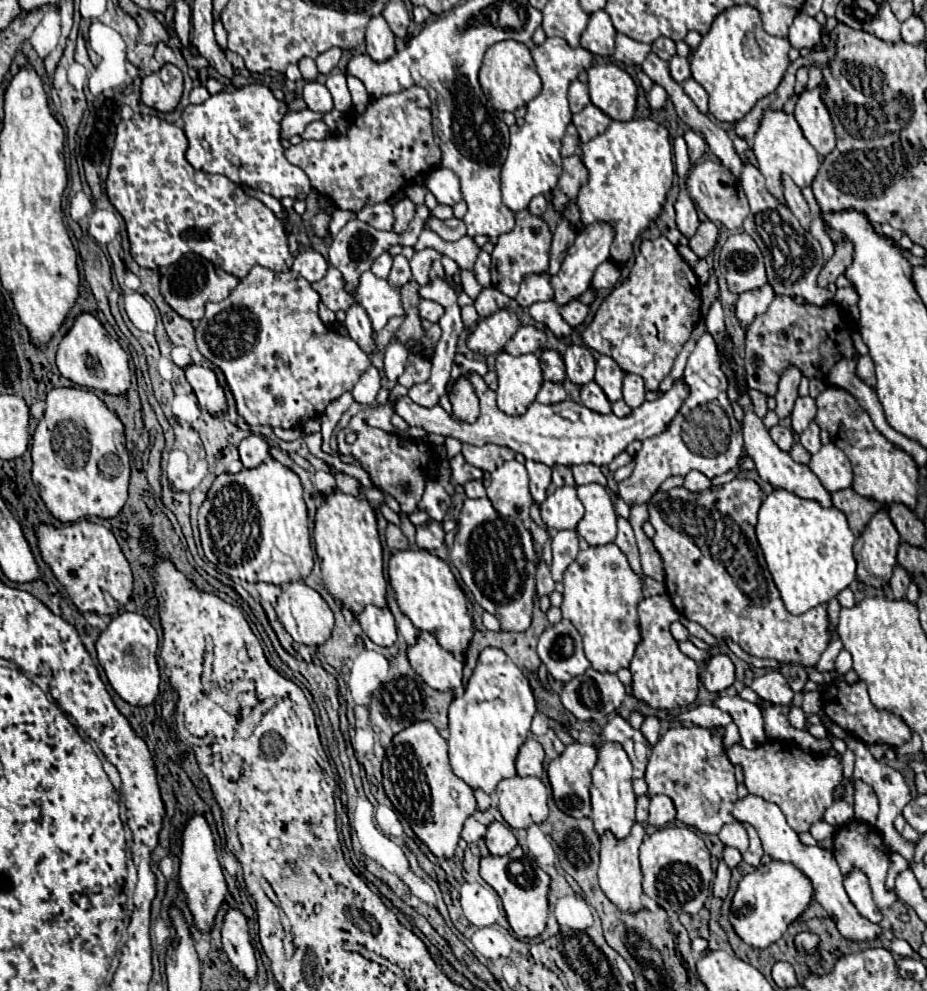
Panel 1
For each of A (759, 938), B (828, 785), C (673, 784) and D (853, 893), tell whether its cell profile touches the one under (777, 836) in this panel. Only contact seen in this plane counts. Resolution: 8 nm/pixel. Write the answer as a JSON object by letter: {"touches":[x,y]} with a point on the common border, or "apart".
{"A":{"touches":[800,870]},"B":{"touches":[779,809]},"C":{"touches":[731,810]},"D":{"touches":[853,904]}}

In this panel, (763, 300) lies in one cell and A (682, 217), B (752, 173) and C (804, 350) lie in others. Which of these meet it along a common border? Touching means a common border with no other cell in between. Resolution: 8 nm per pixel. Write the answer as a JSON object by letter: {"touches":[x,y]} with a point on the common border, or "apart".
{"A":"apart","B":{"touches":[771,287]},"C":{"touches":[763,312]}}

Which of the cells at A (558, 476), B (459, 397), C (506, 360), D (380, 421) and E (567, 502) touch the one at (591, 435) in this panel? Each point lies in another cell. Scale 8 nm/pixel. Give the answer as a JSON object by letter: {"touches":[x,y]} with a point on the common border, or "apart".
{"A":{"touches":[561,465]},"B":{"touches":[478,402]},"C":{"touches":[508,413]},"D":{"touches":[390,407]},"E":"apart"}

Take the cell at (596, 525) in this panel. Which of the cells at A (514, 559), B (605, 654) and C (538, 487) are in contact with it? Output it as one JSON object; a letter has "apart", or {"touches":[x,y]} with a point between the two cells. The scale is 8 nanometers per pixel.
{"A":"apart","B":{"touches":[600,545]},"C":"apart"}

